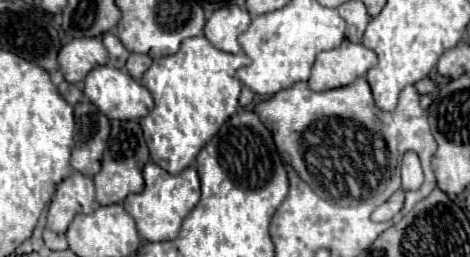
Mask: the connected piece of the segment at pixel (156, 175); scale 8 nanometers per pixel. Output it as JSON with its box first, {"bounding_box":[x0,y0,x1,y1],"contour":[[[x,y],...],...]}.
{"bounding_box":[124,161,200,241],"contour":[[[148,161],[144,165],[144,169],[142,169],[142,175],[144,175],[146,187],[144,187],[142,193],[134,193],[134,195],[128,195],[124,199],[126,211],[134,217],[138,233],[140,233],[142,239],[146,239],[146,241],[170,241],[170,239],[176,239],[184,217],[200,201],[200,179],[198,179],[196,169],[188,167],[186,171],[178,173],[178,175],[170,175],[168,171],[164,171],[156,163]]]}

